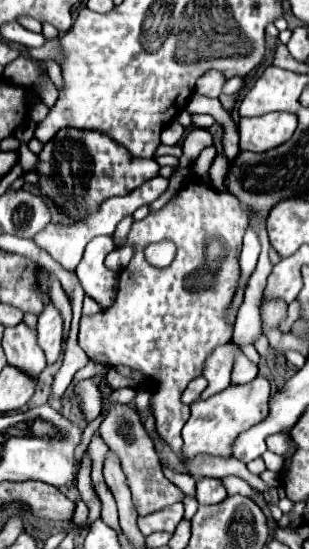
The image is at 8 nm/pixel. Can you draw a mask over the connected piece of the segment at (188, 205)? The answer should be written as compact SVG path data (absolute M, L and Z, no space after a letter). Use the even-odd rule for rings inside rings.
M202 181L186 183L174 205L166 203L160 211L132 223L122 245L130 245L134 255L118 275L114 305L80 319L78 345L90 359L104 353L110 365L138 369L156 383L150 399L156 431L178 457L182 449L180 431L190 417L180 395L194 377L202 375L204 361L214 347L232 339L224 313L238 287L238 257L246 225L248 217L230 193L220 193ZM162 239L174 241L178 253L170 267L156 269L144 259L144 249Z

